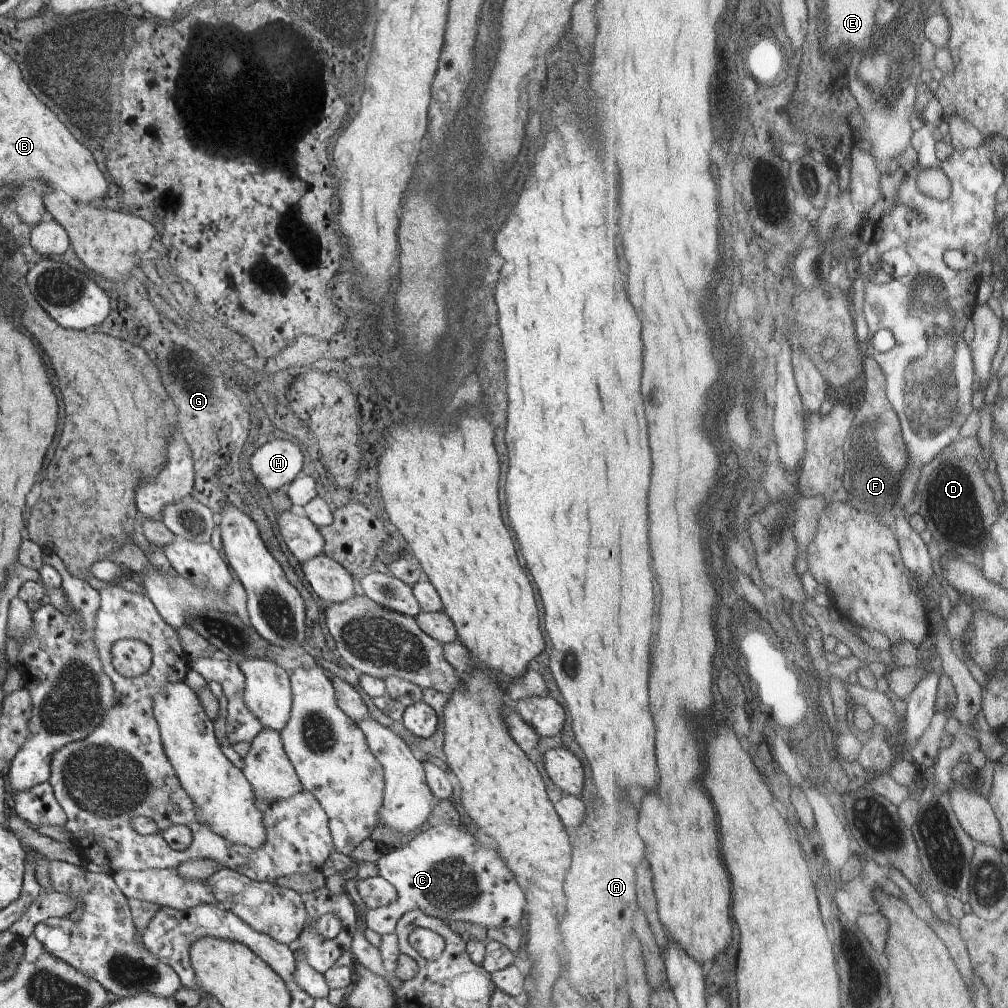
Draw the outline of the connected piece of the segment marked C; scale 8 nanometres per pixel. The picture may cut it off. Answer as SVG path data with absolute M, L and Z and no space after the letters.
M444 822L434 824L432 827L423 827L403 847L398 847L387 854L382 853L377 864L380 875L389 880L397 892L396 900L392 904L367 910L367 928L379 935L394 933L399 918L414 909L420 909L431 917L440 918L445 923L471 922L486 929L500 926L520 927L526 906L524 890L518 886L514 874L498 856L493 844L481 836L473 836L464 827Z

